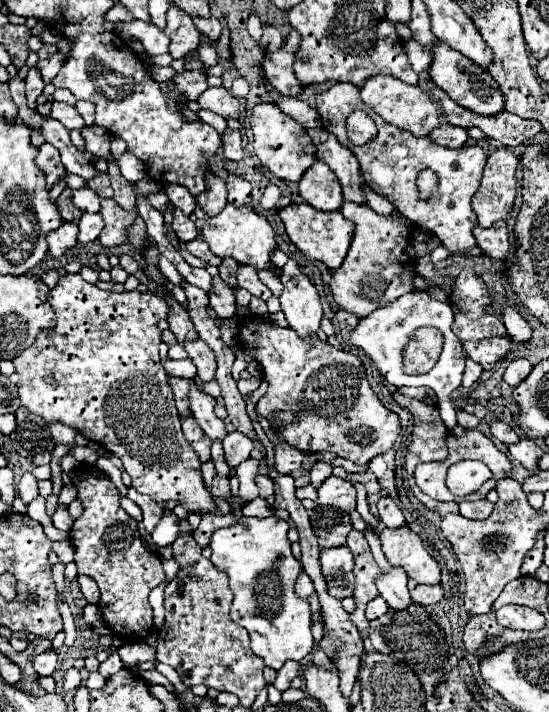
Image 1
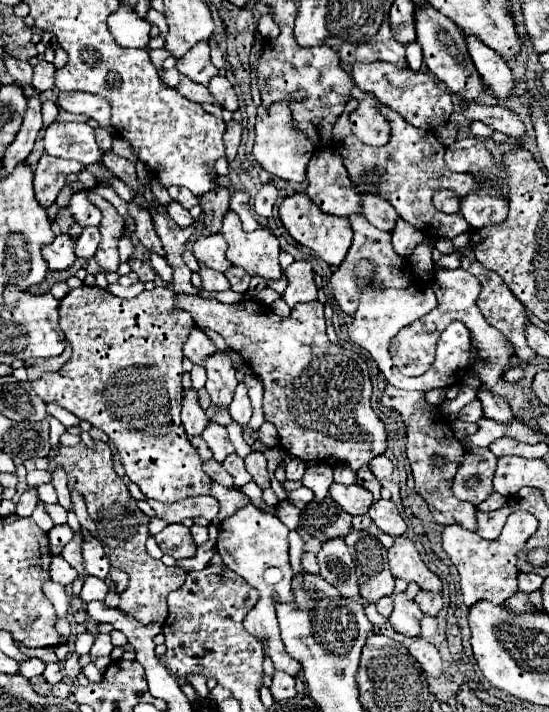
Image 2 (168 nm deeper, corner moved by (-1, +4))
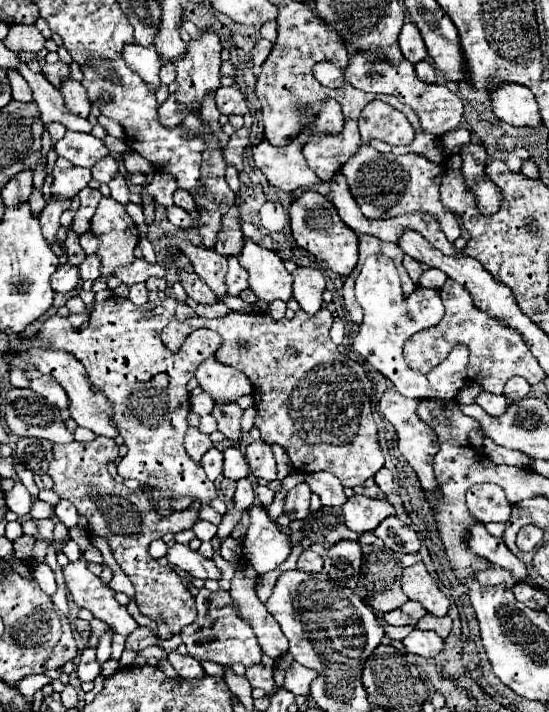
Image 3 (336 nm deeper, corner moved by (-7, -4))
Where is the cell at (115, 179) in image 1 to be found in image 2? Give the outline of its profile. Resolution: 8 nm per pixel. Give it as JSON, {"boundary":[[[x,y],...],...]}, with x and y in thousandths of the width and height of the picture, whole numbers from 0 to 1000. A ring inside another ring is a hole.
{"boundary":[[[233,284],[233,298],[248,306],[248,334],[259,340],[259,346],[270,354],[302,362],[299,348],[295,348],[295,340],[284,331],[284,323],[281,323],[281,315],[277,315],[273,301],[262,292],[255,292],[251,287],[244,287],[244,284]]]}

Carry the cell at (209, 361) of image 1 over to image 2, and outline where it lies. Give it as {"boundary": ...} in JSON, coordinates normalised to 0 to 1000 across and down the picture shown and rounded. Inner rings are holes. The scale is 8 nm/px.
{"boundary":[[[397,493],[377,503],[373,510],[379,534],[375,548],[383,553],[383,562],[393,573],[415,573],[426,556],[426,548],[434,542],[430,522],[423,517],[423,497],[412,493]]]}

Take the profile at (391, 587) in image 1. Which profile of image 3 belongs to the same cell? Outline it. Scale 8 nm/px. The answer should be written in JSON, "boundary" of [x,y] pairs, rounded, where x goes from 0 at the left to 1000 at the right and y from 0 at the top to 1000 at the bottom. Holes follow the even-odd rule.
{"boundary":[[[754,882],[736,899],[732,904],[743,910],[743,916],[750,919],[765,919],[765,921],[794,921],[805,913],[805,896],[798,896],[791,888],[783,885],[761,885]]]}

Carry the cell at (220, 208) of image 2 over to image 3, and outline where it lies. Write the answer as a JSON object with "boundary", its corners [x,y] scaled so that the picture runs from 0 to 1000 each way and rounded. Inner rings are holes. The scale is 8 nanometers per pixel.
{"boundary":[[[423,289],[404,303],[404,320],[397,326],[397,337],[393,337],[390,351],[404,360],[423,360],[423,357],[437,357],[441,343],[444,343],[444,329],[437,323],[434,289]]]}

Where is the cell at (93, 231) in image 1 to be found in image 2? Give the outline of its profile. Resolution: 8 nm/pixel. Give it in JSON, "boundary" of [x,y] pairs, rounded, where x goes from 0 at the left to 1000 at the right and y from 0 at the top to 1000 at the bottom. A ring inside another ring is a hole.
{"boundary":[[[175,317],[153,320],[149,331],[138,337],[138,360],[164,365],[175,357],[179,343],[182,343],[182,323]]]}

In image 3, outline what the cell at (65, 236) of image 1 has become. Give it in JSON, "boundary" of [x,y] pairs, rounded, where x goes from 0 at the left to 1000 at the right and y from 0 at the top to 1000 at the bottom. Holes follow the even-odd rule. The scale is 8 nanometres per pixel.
{"boundary":[[[113,371],[106,374],[106,379],[95,388],[95,407],[98,410],[128,410],[142,402],[146,388],[142,388],[142,374],[131,371]]]}

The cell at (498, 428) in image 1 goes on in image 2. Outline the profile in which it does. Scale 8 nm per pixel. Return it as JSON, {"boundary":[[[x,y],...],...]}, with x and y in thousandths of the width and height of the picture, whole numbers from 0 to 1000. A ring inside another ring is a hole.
{"boundary":[[[874,548],[874,551],[871,551],[871,562],[878,565],[878,573],[882,573],[882,584],[885,584],[885,587],[911,590],[911,593],[933,590],[929,570],[925,570],[925,565],[922,565],[914,556],[907,556],[907,553],[900,553],[900,551]]]}

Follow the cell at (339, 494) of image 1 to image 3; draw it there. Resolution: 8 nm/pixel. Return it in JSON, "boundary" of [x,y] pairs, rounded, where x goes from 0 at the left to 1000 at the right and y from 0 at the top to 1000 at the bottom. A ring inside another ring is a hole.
{"boundary":[[[645,694],[623,711],[627,733],[645,747],[678,747],[703,725],[710,725],[710,711],[703,702],[681,702],[670,697]]]}

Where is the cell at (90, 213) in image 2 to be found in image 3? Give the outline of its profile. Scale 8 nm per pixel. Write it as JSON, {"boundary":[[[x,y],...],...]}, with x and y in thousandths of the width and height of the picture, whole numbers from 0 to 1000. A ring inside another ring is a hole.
{"boundary":[[[164,323],[146,331],[146,343],[157,357],[171,357],[179,351],[179,331],[171,331]]]}

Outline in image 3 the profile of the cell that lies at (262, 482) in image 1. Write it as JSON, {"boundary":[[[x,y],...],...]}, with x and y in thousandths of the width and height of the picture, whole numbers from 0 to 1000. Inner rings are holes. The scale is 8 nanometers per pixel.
{"boundary":[[[459,621],[448,629],[448,646],[455,654],[455,663],[474,674],[503,674],[503,649],[495,640],[495,632],[485,621]]]}

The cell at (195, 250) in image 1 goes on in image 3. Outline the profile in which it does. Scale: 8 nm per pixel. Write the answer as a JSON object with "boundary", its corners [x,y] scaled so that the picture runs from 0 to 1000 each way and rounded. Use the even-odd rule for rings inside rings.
{"boundary":[[[419,360],[419,362],[415,362],[412,402],[415,402],[415,413],[423,413],[423,416],[434,416],[444,404],[452,404],[448,379],[434,371],[434,362],[430,362],[430,360]]]}

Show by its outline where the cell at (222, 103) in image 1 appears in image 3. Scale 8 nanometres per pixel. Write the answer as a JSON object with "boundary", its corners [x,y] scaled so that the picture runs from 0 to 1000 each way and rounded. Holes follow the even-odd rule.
{"boundary":[[[419,121],[419,124],[397,124],[393,126],[393,149],[401,154],[401,160],[448,160],[452,157],[452,149],[448,149],[448,140],[437,129],[434,121]]]}

